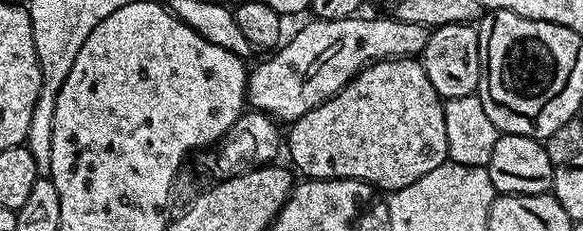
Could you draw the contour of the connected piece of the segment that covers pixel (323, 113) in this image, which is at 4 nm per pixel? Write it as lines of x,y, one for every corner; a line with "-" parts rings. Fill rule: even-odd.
416,57
373,61
329,101
291,122
289,129
292,130
286,133
286,157
288,153
289,159
296,164
297,174
304,173
300,175
314,181
358,179
377,190
395,191
410,187
410,183
422,179
422,175
448,160
444,101
438,91
434,91
434,83
430,83
423,64

